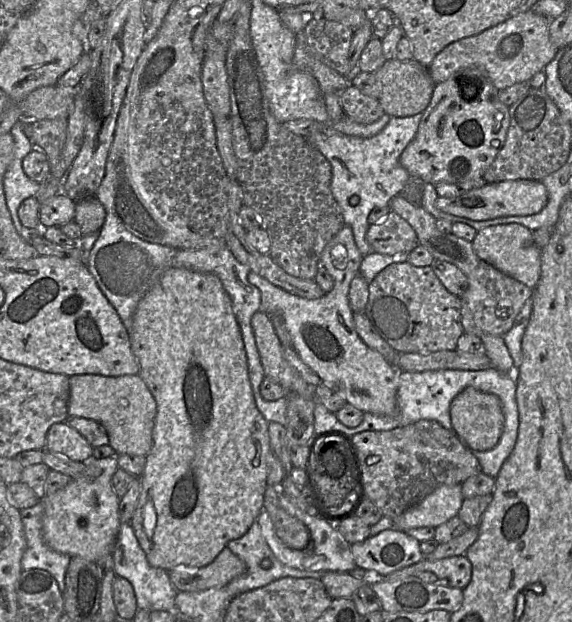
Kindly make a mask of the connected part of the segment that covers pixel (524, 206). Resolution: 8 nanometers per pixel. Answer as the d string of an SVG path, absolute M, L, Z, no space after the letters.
M523 179L486 183L480 188L461 192L454 198L438 197L435 201L435 207L454 216L473 221L484 221L505 216L537 214L546 206L547 201L548 193L541 181Z

